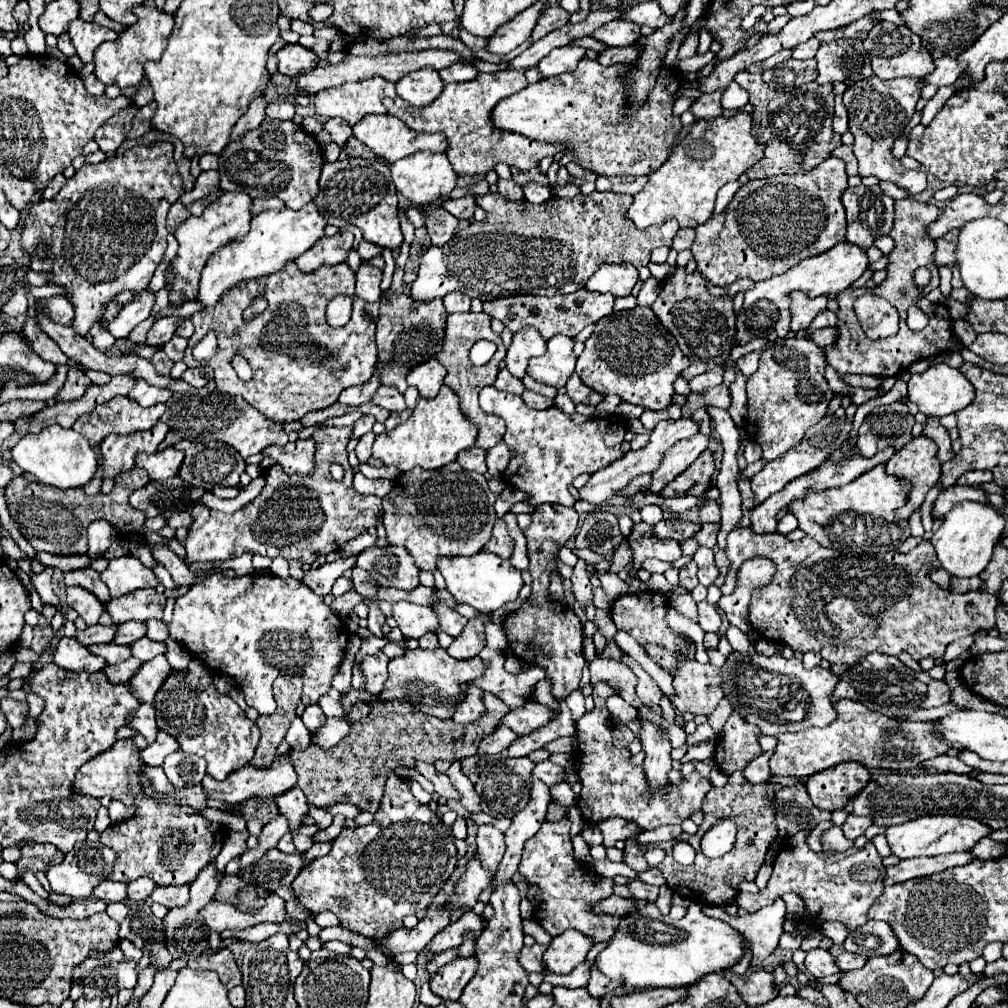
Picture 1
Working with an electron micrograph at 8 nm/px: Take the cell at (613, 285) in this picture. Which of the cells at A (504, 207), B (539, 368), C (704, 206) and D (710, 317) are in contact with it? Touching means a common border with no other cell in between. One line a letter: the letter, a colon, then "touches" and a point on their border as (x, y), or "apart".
A: touches (609, 263)
B: apart
C: apart
D: apart

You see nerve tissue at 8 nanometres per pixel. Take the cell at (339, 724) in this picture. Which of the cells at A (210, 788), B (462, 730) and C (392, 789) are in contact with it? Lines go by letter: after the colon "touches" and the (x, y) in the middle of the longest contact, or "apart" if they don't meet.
A: apart
B: touches (333, 745)
C: apart

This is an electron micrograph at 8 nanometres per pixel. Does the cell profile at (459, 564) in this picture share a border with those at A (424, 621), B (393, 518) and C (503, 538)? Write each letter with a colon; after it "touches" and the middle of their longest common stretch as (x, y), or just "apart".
A: apart
B: touches (456, 555)
C: touches (495, 553)

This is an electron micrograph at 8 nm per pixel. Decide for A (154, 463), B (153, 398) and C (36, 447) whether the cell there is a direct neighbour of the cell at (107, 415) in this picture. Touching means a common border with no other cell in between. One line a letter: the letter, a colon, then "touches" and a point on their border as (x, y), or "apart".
A: apart
B: touches (141, 405)
C: touches (82, 435)

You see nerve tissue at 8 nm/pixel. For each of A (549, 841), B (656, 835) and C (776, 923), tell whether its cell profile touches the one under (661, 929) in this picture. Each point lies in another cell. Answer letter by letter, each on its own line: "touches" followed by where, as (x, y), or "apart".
A: touches (615, 930)
B: apart
C: touches (723, 921)

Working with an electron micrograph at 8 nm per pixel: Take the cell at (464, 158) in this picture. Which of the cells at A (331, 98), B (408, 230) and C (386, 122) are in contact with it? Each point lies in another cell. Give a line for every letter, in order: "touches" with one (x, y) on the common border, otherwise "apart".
A: touches (384, 104)
B: apart
C: touches (419, 131)

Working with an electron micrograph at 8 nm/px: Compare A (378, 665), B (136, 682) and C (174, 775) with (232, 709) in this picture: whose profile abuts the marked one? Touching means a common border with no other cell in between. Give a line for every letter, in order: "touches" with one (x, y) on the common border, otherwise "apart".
A: apart
B: touches (160, 686)
C: touches (197, 755)

